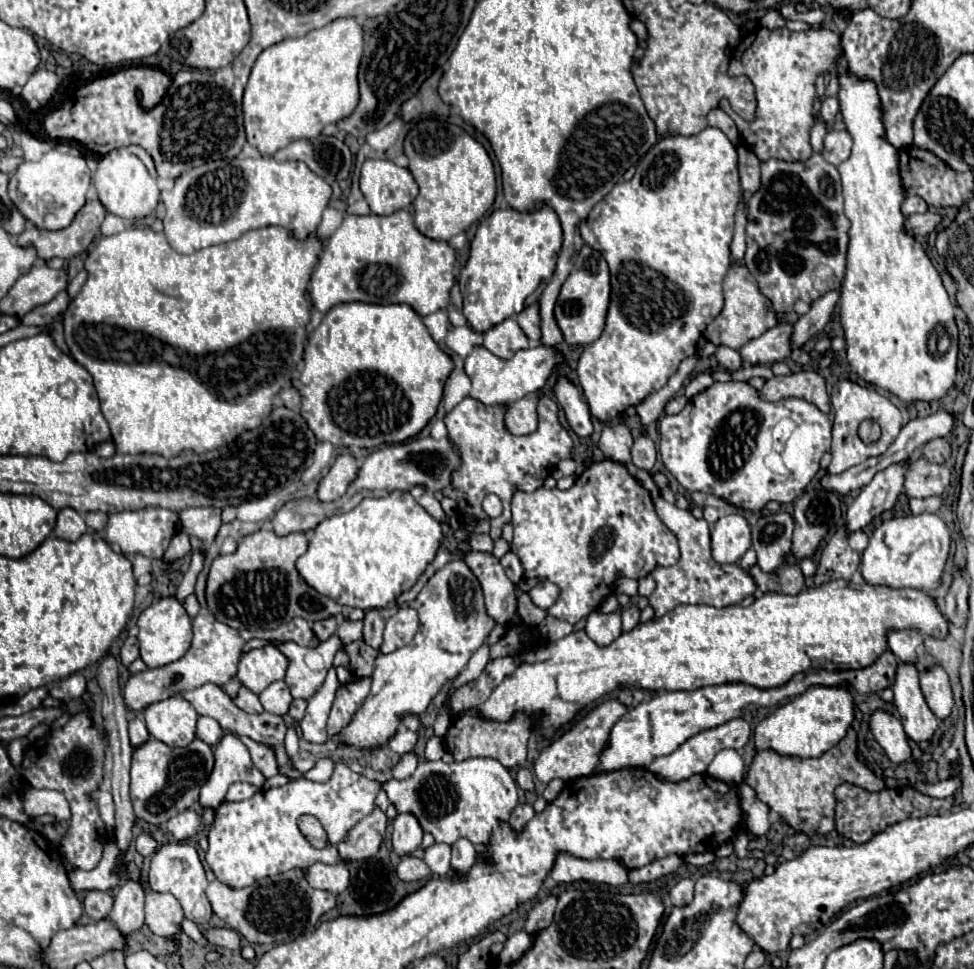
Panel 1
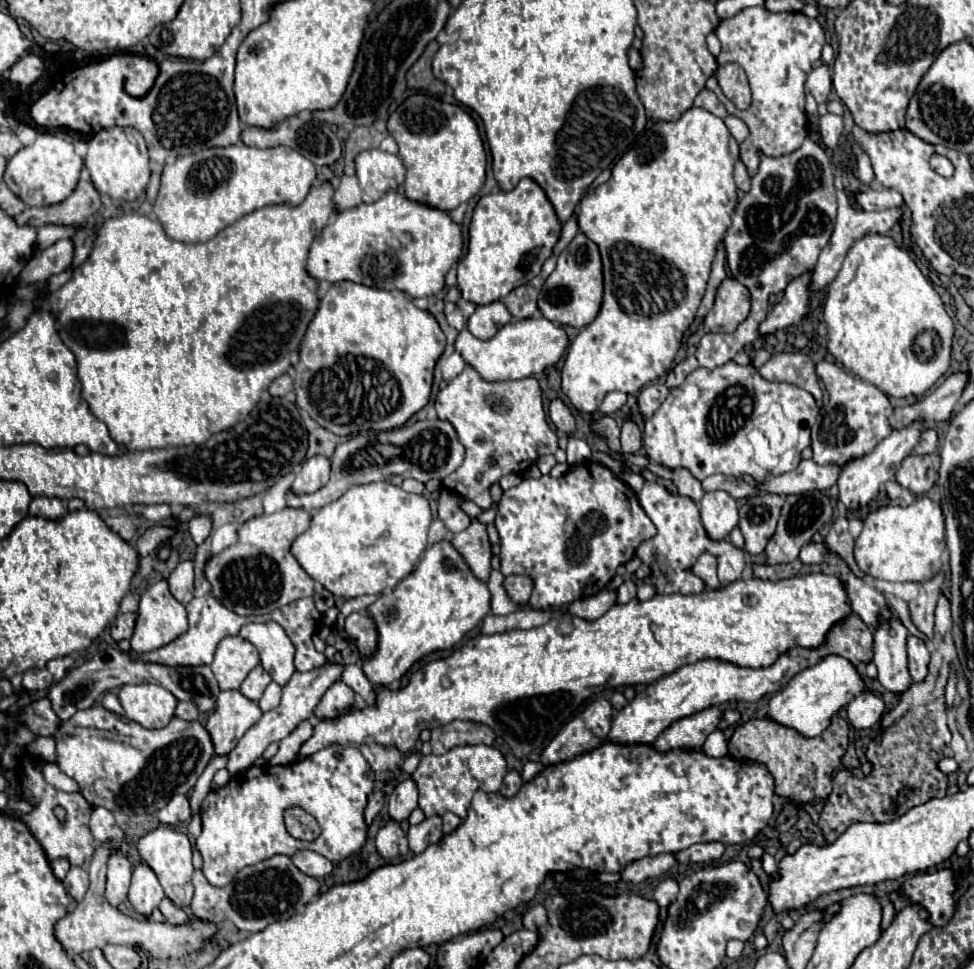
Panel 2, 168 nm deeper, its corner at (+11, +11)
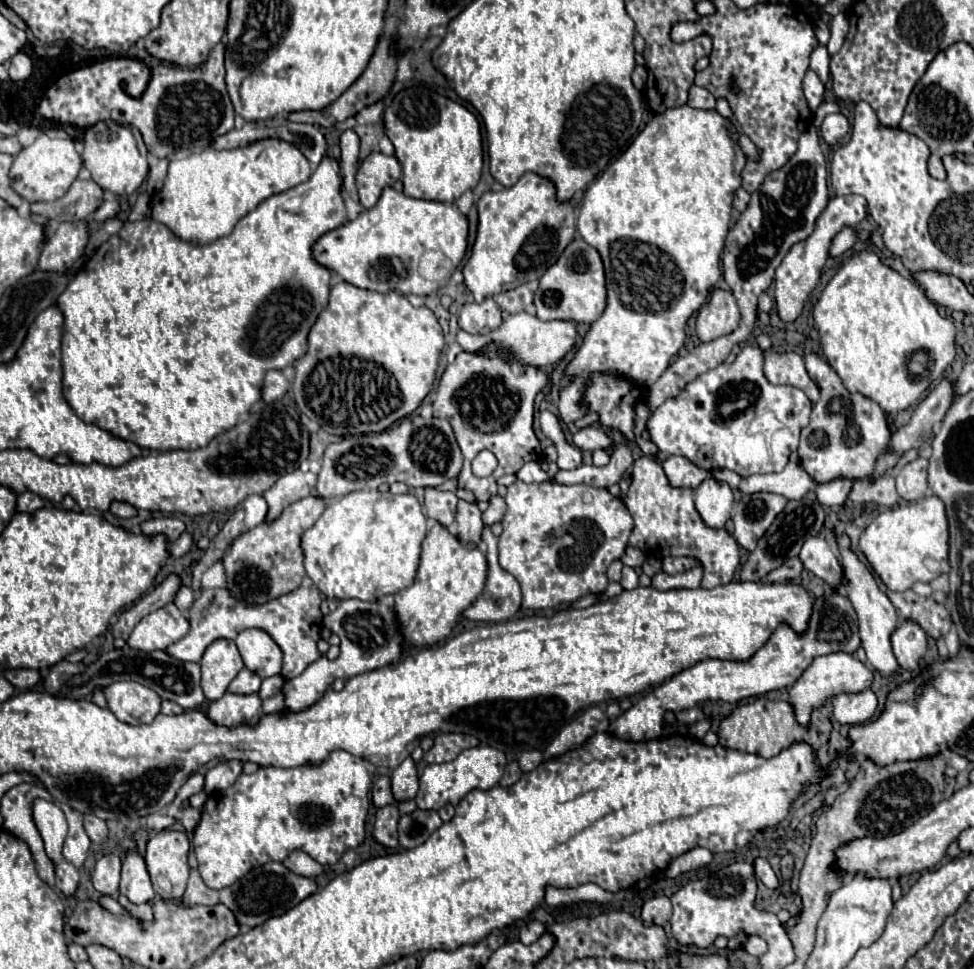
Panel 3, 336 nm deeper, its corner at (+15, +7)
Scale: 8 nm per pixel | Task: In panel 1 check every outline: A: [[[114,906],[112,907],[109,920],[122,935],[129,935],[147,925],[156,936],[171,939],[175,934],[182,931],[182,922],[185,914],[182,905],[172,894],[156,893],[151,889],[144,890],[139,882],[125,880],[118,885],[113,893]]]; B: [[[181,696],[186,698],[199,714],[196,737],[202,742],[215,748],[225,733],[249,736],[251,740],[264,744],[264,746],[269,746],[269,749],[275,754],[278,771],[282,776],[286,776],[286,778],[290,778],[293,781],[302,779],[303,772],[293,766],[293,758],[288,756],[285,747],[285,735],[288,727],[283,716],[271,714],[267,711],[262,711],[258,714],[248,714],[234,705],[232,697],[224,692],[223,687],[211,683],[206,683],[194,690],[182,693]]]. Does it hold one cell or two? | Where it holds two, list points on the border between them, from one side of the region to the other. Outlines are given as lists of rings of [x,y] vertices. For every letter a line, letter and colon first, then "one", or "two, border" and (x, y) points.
A: two, border (146, 890), (144, 892), (145, 923)
B: two, border (199, 716), (206, 715), (211, 717), (225, 732)

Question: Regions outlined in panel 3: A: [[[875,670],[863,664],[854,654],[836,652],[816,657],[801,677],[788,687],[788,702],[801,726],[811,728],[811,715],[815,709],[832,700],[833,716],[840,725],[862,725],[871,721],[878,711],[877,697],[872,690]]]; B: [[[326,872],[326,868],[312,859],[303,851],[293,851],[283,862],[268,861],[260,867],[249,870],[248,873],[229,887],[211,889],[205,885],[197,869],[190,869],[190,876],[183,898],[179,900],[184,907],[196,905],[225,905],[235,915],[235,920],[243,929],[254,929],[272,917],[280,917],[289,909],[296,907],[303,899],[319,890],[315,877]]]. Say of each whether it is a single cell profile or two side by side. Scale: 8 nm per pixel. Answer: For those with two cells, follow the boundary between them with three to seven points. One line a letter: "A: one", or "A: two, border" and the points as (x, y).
A: two, border (871, 688), (864, 688), (852, 694), (837, 694), (831, 699)
B: two, border (281, 862), (294, 873), (313, 878)

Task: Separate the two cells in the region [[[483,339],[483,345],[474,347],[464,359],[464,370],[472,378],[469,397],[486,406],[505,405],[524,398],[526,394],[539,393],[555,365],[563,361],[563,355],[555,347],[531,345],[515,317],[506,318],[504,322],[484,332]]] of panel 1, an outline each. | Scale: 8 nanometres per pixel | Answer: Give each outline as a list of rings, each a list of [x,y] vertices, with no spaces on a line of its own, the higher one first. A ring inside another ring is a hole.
[[[515,317],[506,318],[504,322],[484,332],[483,339],[483,346],[503,360],[510,359],[519,350],[526,350],[531,346]]]
[[[534,344],[526,350],[519,350],[512,358],[503,360],[481,345],[474,347],[464,360],[466,375],[472,378],[472,391],[469,397],[486,406],[500,406],[516,402],[526,394],[539,393],[555,365],[563,361],[563,355],[555,347]]]

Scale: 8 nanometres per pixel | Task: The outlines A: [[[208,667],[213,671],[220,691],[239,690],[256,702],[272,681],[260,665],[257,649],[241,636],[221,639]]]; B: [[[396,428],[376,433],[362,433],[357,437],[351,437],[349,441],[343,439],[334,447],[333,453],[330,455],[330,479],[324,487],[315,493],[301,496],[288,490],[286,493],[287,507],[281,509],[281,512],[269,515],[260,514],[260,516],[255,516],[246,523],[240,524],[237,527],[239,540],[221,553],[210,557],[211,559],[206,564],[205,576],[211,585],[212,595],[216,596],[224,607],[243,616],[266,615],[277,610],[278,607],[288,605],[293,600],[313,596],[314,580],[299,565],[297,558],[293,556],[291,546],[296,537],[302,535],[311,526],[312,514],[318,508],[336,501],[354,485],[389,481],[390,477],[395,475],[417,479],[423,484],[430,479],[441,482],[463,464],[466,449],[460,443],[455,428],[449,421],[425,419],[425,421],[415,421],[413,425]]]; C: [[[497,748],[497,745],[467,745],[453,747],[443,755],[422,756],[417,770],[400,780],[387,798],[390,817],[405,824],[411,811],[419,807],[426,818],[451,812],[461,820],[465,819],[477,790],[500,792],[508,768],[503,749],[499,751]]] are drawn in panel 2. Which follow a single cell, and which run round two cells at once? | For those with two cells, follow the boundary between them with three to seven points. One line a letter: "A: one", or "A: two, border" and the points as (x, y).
A: two, border (259, 665), (257, 664), (244, 677), (238, 689)
B: two, border (287, 507), (305, 508), (311, 514)
C: two, border (408, 776), (416, 784), (418, 806)

